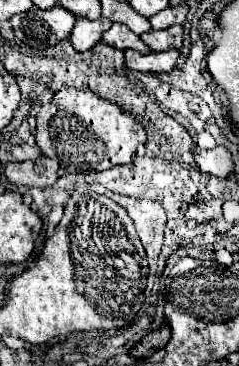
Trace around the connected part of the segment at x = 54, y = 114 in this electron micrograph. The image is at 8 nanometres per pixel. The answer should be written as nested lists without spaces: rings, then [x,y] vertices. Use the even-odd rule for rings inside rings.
[[[73,87],[61,89],[49,103],[39,107],[35,119],[37,145],[43,155],[59,159],[61,167],[69,169],[67,173],[95,173],[115,165],[127,165],[133,161],[137,145],[145,143],[145,129],[135,115],[117,103],[97,97],[93,91],[79,91]]]

